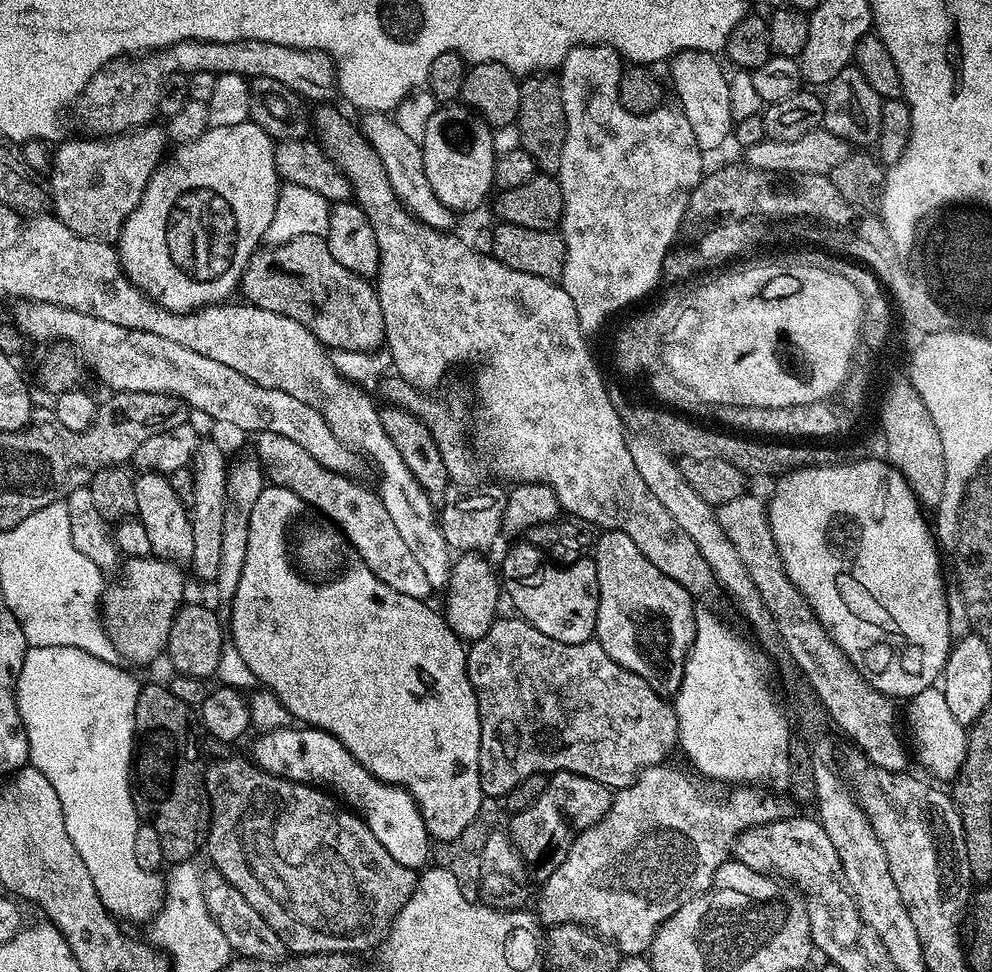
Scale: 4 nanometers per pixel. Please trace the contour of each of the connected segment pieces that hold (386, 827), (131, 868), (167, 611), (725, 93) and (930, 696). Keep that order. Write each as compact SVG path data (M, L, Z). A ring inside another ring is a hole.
M293 726L263 733L259 739L251 755L265 772L331 790L368 823L368 829L382 846L386 846L386 850L390 850L392 858L402 862L402 866L420 870L429 863L430 837L415 798L402 786L372 776L370 770L366 770L366 766L362 766L362 762L358 762L342 742L338 742L338 738L311 726Z
M42 646L41 648L29 647L26 658L22 662L20 677L16 683L16 705L20 707L20 717L24 723L24 729L28 735L28 759L31 767L40 769L50 778L54 786L54 791L58 793L58 798L64 803L64 821L66 822L66 834L70 834L70 842L78 850L82 862L86 862L86 870L90 870L90 878L98 890L100 899L104 902L105 910L113 917L124 920L148 920L157 915L160 911L160 905L164 902L166 895L166 880L163 875L153 874L151 871L138 864L135 858L135 834L138 827L136 812L138 813L138 804L134 799L134 788L128 784L128 767L134 764L134 737L136 727L134 718L136 717L136 703L141 685L136 684L136 680L127 672L127 667L110 660L99 660L97 656L91 656L88 652L83 652L70 646Z
M156 554L134 556L127 563L123 565L124 577L117 584L109 583L104 589L104 628L121 661L129 660L124 661L129 665L152 664L159 656L165 655L172 620L185 603L184 576L180 573L183 571L175 560L165 560Z
M682 51L671 57L670 76L680 100L687 122L694 132L696 144L701 151L718 149L734 130L732 111L730 110L729 77L713 53L706 51Z
M933 686L922 690L909 699L908 730L909 743L913 755L927 769L931 777L953 781L963 771L968 758L968 732L965 725L960 724L945 698L943 689Z

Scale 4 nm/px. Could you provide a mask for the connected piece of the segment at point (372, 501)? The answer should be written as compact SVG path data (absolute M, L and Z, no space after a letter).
M262 432L255 440L254 456L263 468L265 477L275 487L298 494L298 498L305 500L309 508L335 525L364 564L370 566L370 570L374 570L376 577L386 582L386 586L398 590L398 594L406 594L422 601L427 601L428 595L433 595L434 590L430 586L430 578L426 578L426 570L422 570L418 558L414 558L410 546L406 546L402 534L398 534L394 518L386 514L386 506L382 506L379 495L373 489L371 492L370 489L363 488L351 475L326 469L322 462L312 458L297 442L282 434Z

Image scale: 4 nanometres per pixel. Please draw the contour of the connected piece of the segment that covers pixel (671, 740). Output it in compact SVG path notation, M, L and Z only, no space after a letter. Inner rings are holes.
M498 618L482 634L482 638L471 641L467 649L468 654L468 677L472 687L476 690L476 701L480 711L480 785L484 791L485 797L502 798L522 778L530 778L530 774L543 772L551 774L554 772L573 772L586 778L594 778L598 782L607 784L613 790L624 788L627 784L633 784L640 773L645 772L647 768L654 768L665 763L664 760L672 751L678 748L680 739L680 717L676 714L676 709L665 697L658 696L656 691L650 687L645 680L638 678L630 670L618 666L610 654L595 639L587 640L581 644L567 644L558 642L554 638L546 638L542 630L538 630L533 624L528 623L523 618L516 620L504 620Z

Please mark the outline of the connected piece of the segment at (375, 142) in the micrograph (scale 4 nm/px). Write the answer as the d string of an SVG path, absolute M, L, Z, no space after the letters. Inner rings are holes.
M365 111L363 117L364 138L382 158L384 169L388 174L388 181L397 196L400 197L401 204L416 217L419 223L426 225L426 227L437 230L451 229L448 227L452 224L454 213L438 199L426 178L424 150L421 141L407 137L402 126L398 126L398 122L389 113Z

